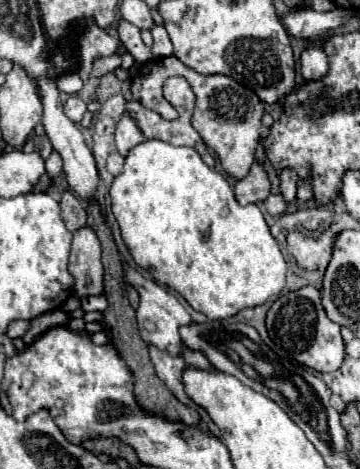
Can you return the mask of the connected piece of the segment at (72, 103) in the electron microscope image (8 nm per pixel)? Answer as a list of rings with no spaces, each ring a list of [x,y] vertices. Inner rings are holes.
[[[77,94],[67,98],[67,102],[65,102],[65,114],[67,114],[69,120],[73,120],[73,122],[81,122],[85,110],[87,110],[87,104],[85,104]]]

